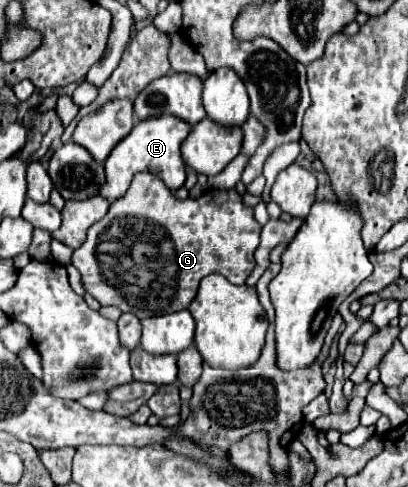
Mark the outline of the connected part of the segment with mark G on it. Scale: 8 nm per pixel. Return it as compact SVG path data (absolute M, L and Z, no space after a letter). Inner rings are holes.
M140 173L132 179L126 195L112 201L106 217L88 229L88 239L74 251L72 265L80 271L86 293L96 297L100 305L116 305L122 311L130 311L144 319L186 309L196 297L200 279L208 273L220 273L234 285L244 285L256 263L254 249L260 243L260 231L262 225L234 189L214 189L198 199L188 197L180 201L160 179L156 179L156 175ZM124 217L138 221L134 231L140 231L142 223L156 225L156 229L152 229L154 235L150 235L148 241L140 235L132 239L132 243L160 243L158 257L136 251L136 245L122 259L100 253L100 235L112 221Z

